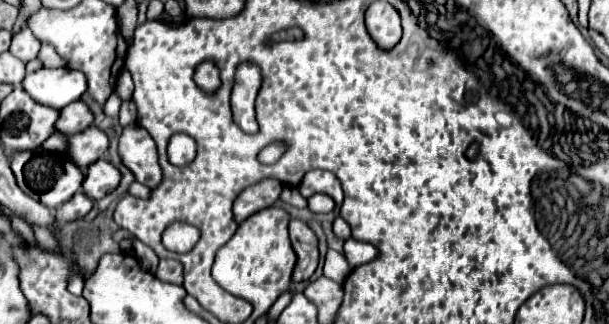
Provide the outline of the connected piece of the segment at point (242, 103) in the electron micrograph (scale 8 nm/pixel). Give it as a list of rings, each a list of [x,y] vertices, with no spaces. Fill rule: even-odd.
[[[245,61],[237,67],[235,85],[231,91],[231,109],[235,123],[246,133],[255,134],[259,130],[256,120],[255,97],[261,87],[261,69],[259,65]]]

